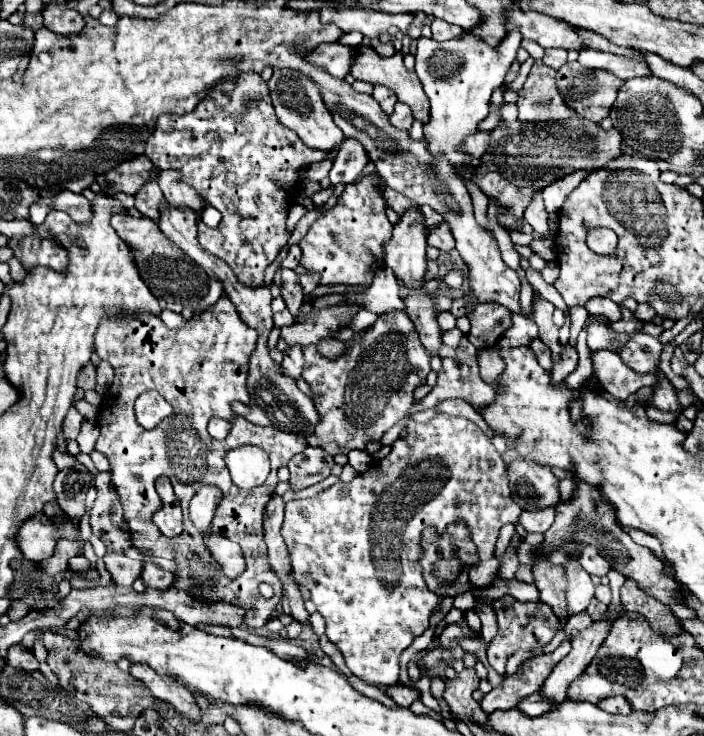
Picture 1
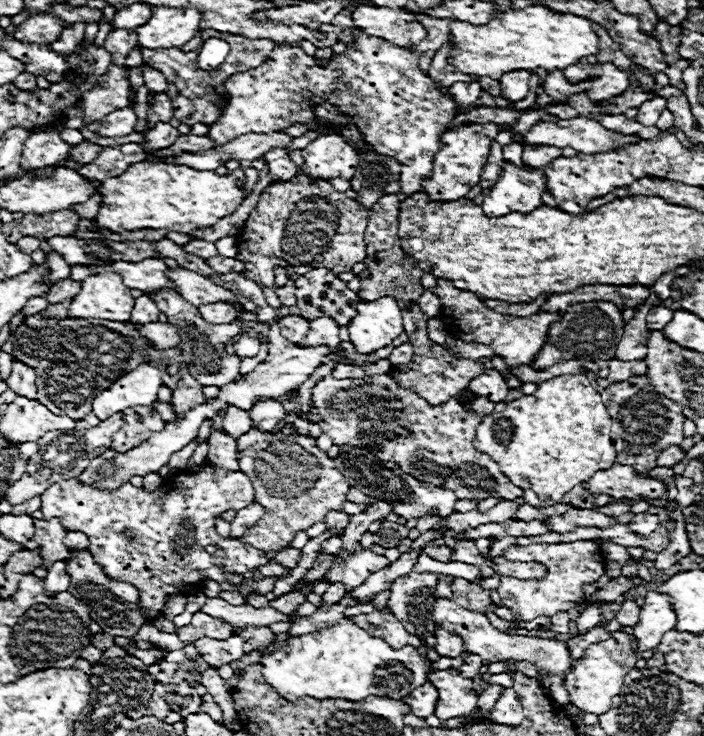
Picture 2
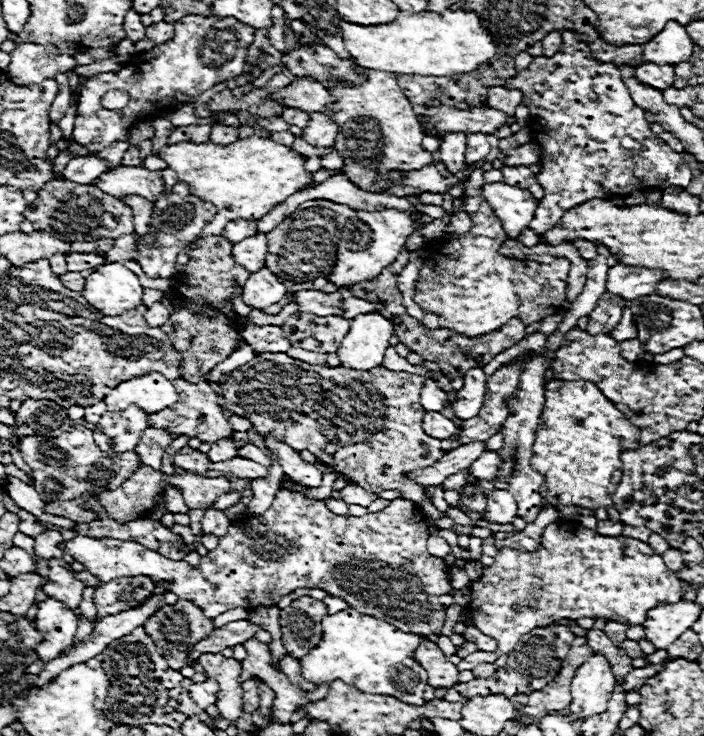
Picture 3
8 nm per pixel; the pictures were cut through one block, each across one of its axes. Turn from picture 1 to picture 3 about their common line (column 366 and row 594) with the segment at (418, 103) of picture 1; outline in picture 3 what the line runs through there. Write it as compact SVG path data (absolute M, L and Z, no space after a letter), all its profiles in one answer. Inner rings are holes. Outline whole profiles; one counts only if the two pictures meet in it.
M50 560L48 568L50 572L46 576L46 584L42 586L44 594L50 598L58 598L66 606L70 606L70 610L76 610L82 600L84 584L74 578L72 572L60 564L60 560Z

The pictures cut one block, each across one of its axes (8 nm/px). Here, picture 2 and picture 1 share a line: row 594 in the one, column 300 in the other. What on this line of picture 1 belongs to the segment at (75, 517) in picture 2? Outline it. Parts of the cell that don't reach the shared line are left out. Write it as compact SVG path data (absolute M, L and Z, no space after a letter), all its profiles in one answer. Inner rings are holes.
M256 72L240 74L236 80L218 82L186 116L162 114L156 120L156 132L152 132L146 142L144 154L158 168L176 168L182 172L182 180L192 186L204 202L222 212L222 220L216 228L208 228L202 220L198 220L200 244L204 250L224 260L242 284L254 288L264 286L266 266L276 260L276 254L290 240L290 234L286 232L286 216L290 208L290 194L296 194L294 186L298 186L300 172L308 164L328 156L304 146L296 132L280 126L268 98L266 82Z

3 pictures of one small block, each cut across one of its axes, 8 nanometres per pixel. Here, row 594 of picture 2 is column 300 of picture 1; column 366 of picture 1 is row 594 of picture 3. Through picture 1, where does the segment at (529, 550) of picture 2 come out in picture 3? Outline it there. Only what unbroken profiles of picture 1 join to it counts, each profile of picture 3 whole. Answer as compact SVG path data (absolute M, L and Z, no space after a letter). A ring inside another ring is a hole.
M554 522L546 526L540 548L536 552L520 552L514 548L500 548L494 564L482 568L482 576L470 586L470 604L466 612L472 618L472 624L486 636L492 636L498 642L498 650L494 652L474 652L468 656L468 662L494 662L502 654L510 654L522 634L528 634L534 628L546 628L554 622L562 620L578 620L578 618L606 618L622 624L638 624L646 622L646 612L654 608L658 602L674 604L682 600L682 580L676 578L672 570L666 568L662 556L654 554L654 550L640 540L628 536L600 536L594 530L582 528L570 522Z

